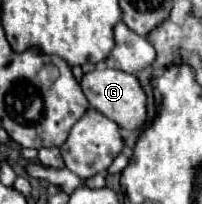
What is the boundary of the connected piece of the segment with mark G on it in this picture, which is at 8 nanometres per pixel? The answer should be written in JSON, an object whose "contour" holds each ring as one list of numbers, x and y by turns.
{"contour":[[96,68,82,76,82,92,86,94,90,106,98,112,102,112,106,118,116,122,120,128,134,130,140,128,146,120,146,94,134,74,126,74,122,70,112,68]]}

